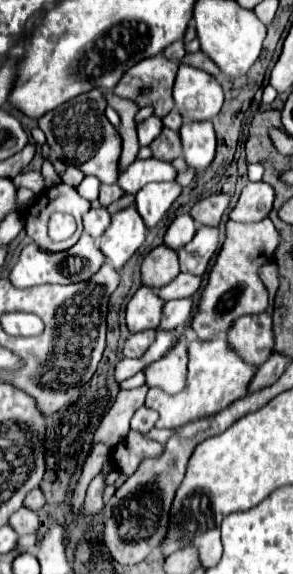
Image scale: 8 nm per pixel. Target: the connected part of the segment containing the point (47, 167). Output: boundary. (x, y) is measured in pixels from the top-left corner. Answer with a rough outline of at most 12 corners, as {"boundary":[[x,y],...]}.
{"boundary":[[45,159],[42,174],[46,188],[60,182],[60,176],[54,170],[52,159]]}

